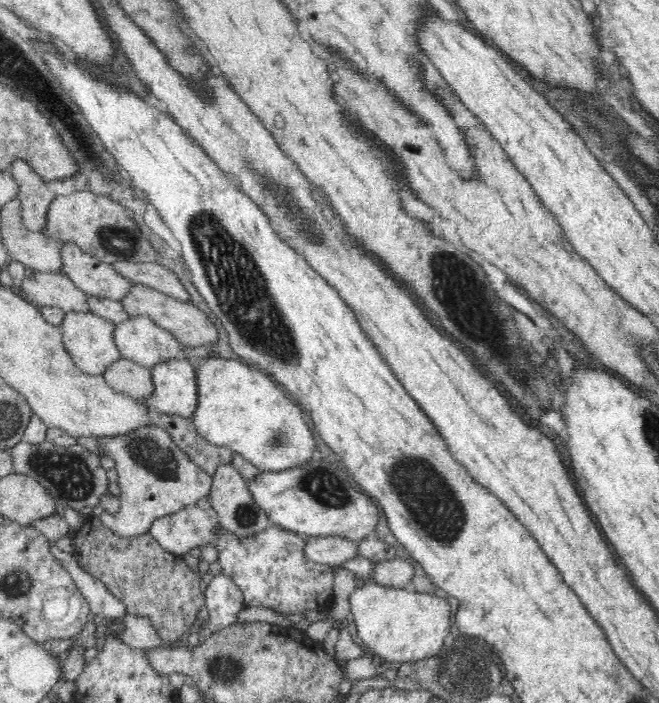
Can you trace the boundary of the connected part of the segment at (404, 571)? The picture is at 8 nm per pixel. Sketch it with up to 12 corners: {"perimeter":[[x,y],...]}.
{"perimeter":[[396,557],[376,563],[371,581],[410,588],[415,570]]}

